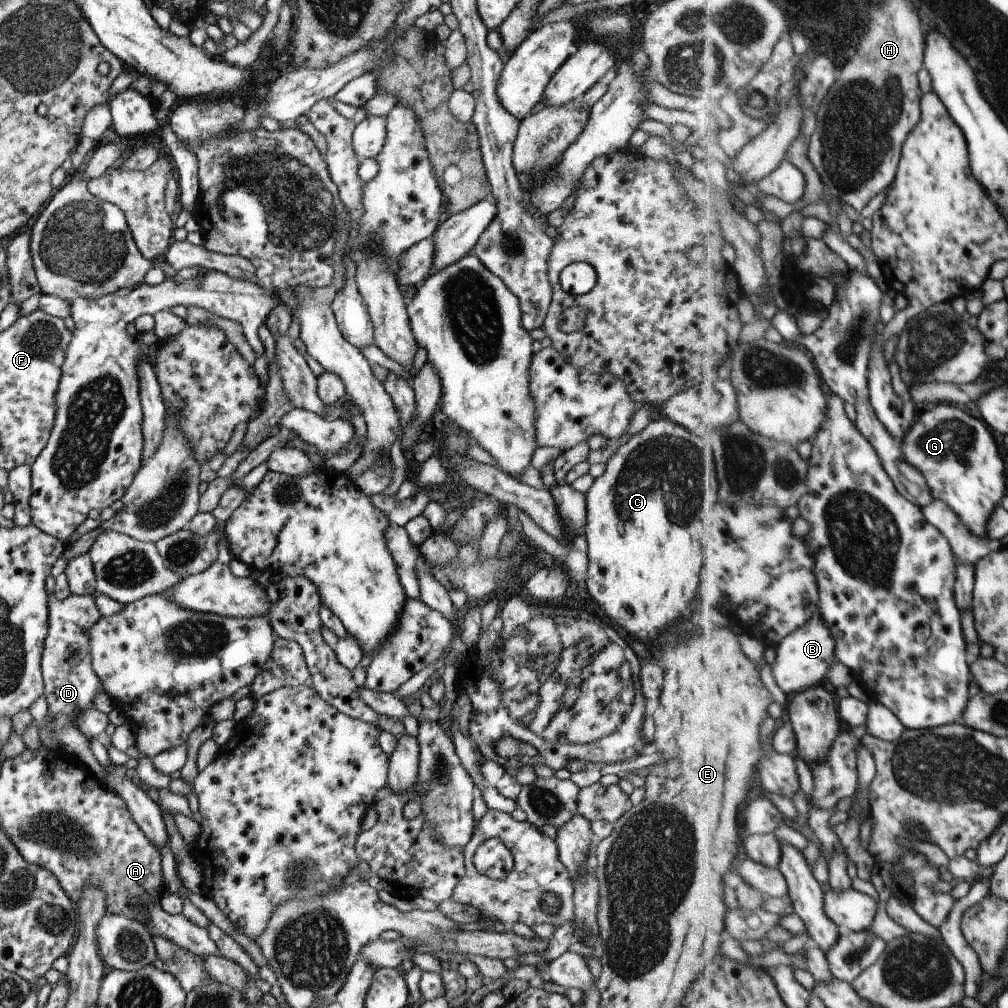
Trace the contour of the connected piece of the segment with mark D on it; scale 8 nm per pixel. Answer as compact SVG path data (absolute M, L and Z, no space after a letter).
M50 575L46 577L44 580L44 590L46 591L46 606L47 606L47 631L46 636L42 645L42 654L40 655L40 676L42 677L42 688L43 688L43 698L45 698L45 702L47 703L47 711L48 716L55 721L58 716L65 716L67 720L69 721L69 724L75 730L78 730L78 722L76 719L79 718L79 714L83 713L85 710L87 710L88 707L92 707L93 698L95 698L95 695L102 692L103 686L100 684L99 678L95 675L95 672L91 669L90 664L90 647L89 647L89 640L90 640L90 629L93 625L95 625L96 621L99 621L102 617L99 615L99 612L97 611L96 605L94 604L94 598L91 595L73 595L72 593L67 596L64 600L58 600L55 599L52 595L52 589L54 586L54 578L52 578Z

